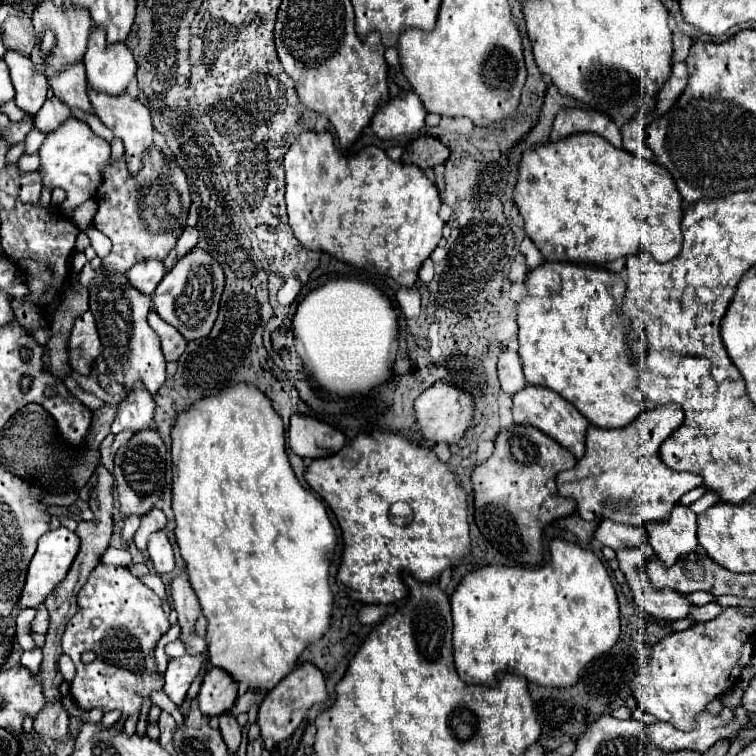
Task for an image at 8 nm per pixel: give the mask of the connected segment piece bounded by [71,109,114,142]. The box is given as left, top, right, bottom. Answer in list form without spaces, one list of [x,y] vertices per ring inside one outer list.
[[[71,109],[71,114],[80,120],[84,120],[84,122],[86,122],[86,124],[88,124],[88,126],[98,134],[98,136],[102,136],[104,140],[112,142],[114,134],[112,134],[112,132],[110,132],[110,130],[108,130],[108,128],[106,128],[106,126],[104,126],[96,116],[94,116],[94,114],[85,113],[79,109]]]

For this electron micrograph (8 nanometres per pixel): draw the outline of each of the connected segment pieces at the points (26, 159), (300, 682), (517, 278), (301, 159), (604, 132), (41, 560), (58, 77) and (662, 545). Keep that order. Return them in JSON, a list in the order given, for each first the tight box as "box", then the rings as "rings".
[{"box":[20,152,40,172],"rings":[[[38,152],[32,154],[32,156],[24,154],[24,156],[20,158],[20,170],[22,170],[22,172],[34,172],[34,170],[38,170],[38,166],[40,166],[40,156],[38,156]]]},{"box":[258,662,328,750],"rings":[[[302,662],[300,666],[296,666],[282,682],[278,682],[278,686],[274,686],[272,690],[266,692],[266,696],[260,704],[258,724],[260,724],[264,746],[268,750],[272,750],[274,744],[290,738],[292,732],[298,728],[298,724],[304,720],[310,706],[318,704],[318,702],[326,702],[326,698],[328,698],[328,692],[326,692],[322,672],[312,662]]]},{"box":[508,254,528,284],"rings":[[[518,254],[518,256],[514,258],[514,262],[512,262],[512,266],[510,266],[510,272],[508,272],[508,280],[510,280],[512,284],[516,284],[516,282],[524,282],[526,274],[528,274],[528,266],[526,266],[526,260],[524,260],[524,256],[522,256],[522,254]]]},{"box":[284,130,450,288],"rings":[[[314,130],[302,132],[284,156],[286,206],[294,236],[308,250],[324,250],[336,256],[338,260],[360,268],[372,264],[380,274],[388,274],[400,286],[412,288],[414,282],[418,280],[418,268],[438,246],[444,228],[444,222],[438,216],[442,204],[438,198],[438,190],[434,182],[430,182],[424,176],[422,170],[446,162],[448,154],[450,150],[438,138],[422,134],[408,144],[402,156],[402,162],[406,164],[390,160],[384,154],[384,150],[376,146],[366,146],[356,156],[346,158],[334,146],[334,138],[330,132],[314,132]]]},{"box":[554,108,622,148],"rings":[[[564,108],[554,118],[554,130],[560,136],[570,136],[576,132],[594,132],[598,136],[604,136],[616,148],[622,148],[622,136],[620,136],[620,130],[614,124],[614,120],[610,120],[606,114],[600,114],[594,110]]]},{"box":[20,526,80,608],"rings":[[[60,526],[58,530],[50,530],[46,532],[40,542],[38,542],[38,550],[28,566],[28,576],[26,576],[26,584],[24,584],[24,592],[20,596],[20,606],[22,608],[36,608],[40,602],[46,600],[46,596],[66,578],[66,572],[70,570],[70,564],[74,562],[74,558],[78,554],[80,548],[80,540],[74,532],[70,532],[68,528]]]},{"box":[48,62,94,112],"rings":[[[74,62],[74,66],[68,66],[62,70],[62,74],[54,74],[54,78],[48,78],[48,84],[54,90],[54,96],[66,102],[70,108],[94,112],[88,98],[88,82],[82,62]]]},{"box":[646,502,698,566],"rings":[[[678,502],[666,522],[646,522],[648,540],[662,562],[672,566],[680,556],[690,554],[698,548],[696,542],[696,514],[690,506]]]}]

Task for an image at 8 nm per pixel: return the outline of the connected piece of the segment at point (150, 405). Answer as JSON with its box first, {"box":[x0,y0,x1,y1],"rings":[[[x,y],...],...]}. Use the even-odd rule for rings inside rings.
{"box":[112,382,154,434],"rings":[[[138,382],[134,390],[126,392],[126,398],[118,406],[116,420],[112,424],[112,434],[118,434],[122,430],[140,432],[150,428],[150,422],[154,418],[154,400],[152,394]]]}

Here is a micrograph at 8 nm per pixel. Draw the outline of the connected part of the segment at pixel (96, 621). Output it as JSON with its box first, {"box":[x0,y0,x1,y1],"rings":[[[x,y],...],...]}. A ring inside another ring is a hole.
{"box":[62,564,170,718],"rings":[[[98,564],[82,590],[78,592],[78,612],[70,618],[66,624],[64,636],[62,636],[62,650],[68,654],[76,666],[76,678],[72,682],[72,698],[84,708],[102,708],[104,712],[110,710],[122,710],[122,718],[136,716],[142,708],[144,698],[152,694],[152,690],[160,690],[164,680],[156,672],[156,660],[154,660],[154,648],[156,642],[168,632],[170,622],[168,614],[162,610],[162,600],[146,586],[142,584],[128,568],[110,566],[110,564]],[[92,650],[96,658],[90,664],[84,664],[80,660],[82,652]]]}

